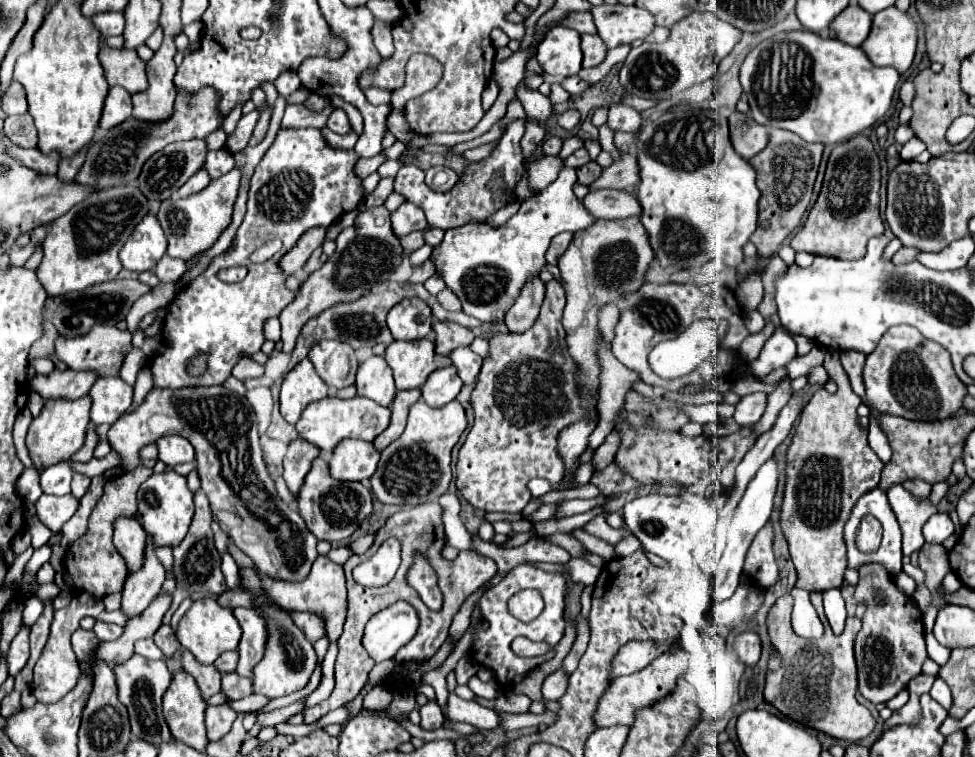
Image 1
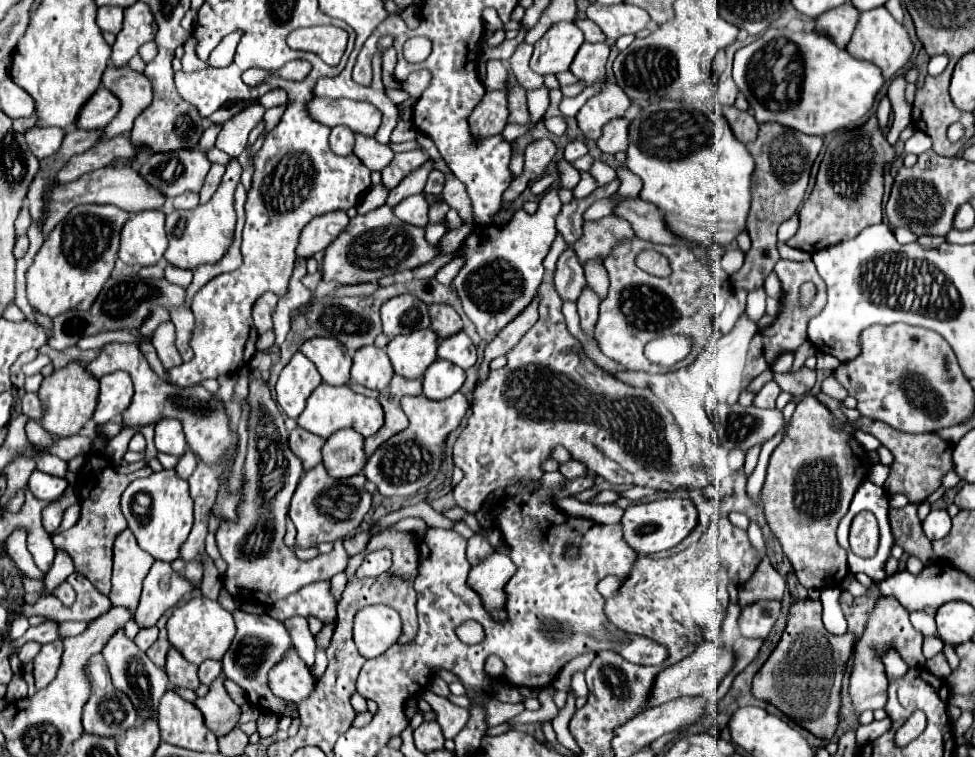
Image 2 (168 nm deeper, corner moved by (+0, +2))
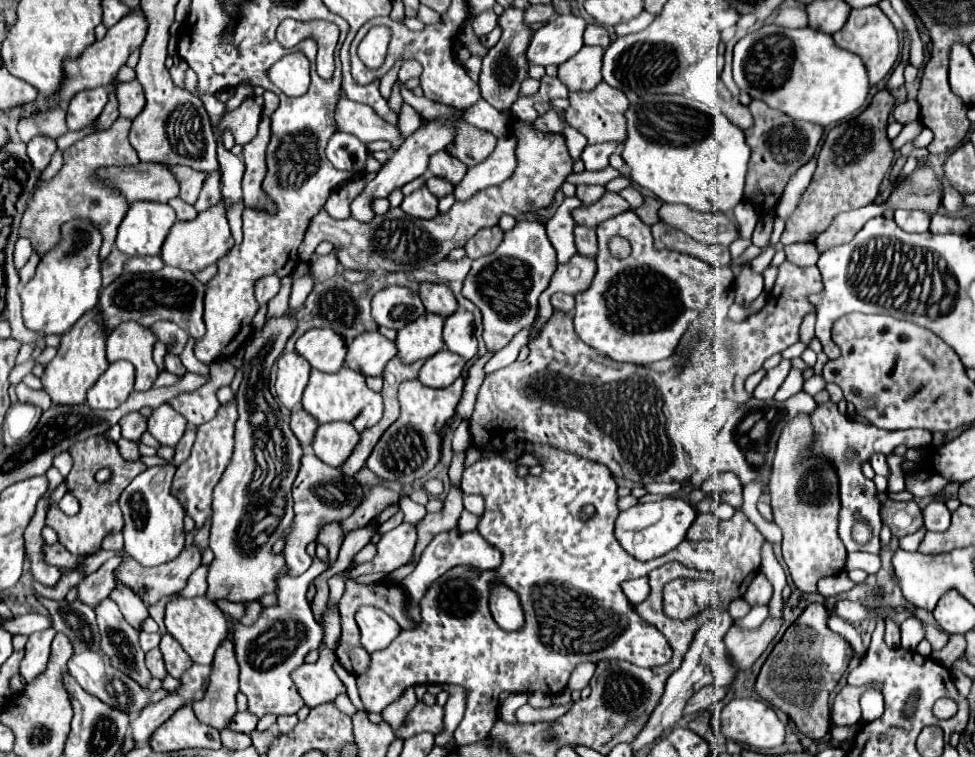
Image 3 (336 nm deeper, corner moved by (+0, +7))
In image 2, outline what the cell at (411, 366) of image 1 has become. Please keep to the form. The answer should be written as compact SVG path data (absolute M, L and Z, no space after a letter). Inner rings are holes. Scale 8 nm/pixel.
M427 328L407 336L395 336L385 350L395 374L407 380L423 378L425 370L437 360L437 334Z

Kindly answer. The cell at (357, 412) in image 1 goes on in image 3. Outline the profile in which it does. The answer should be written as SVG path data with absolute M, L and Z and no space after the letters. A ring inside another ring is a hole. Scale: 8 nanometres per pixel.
M341 367L337 373L321 373L311 369L311 377L307 381L307 389L303 391L303 409L311 413L319 423L327 421L353 421L357 413L363 409L363 405L379 403L379 393L369 391L365 385L365 377L355 373L349 367Z

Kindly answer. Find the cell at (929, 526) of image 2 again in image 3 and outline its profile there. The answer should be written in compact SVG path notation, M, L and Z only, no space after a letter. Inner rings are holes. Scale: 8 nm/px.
M931 501L923 509L923 521L927 531L945 531L951 523L951 513L943 501Z

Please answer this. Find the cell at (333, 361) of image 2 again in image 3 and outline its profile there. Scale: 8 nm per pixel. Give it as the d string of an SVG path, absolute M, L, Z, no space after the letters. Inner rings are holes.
M309 329L297 339L297 353L305 357L313 369L335 373L345 363L347 347L343 337L333 329Z

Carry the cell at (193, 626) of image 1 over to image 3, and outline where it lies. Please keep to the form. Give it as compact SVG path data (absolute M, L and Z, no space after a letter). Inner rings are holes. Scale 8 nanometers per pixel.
M173 597L167 605L165 627L167 633L171 633L179 641L179 645L193 659L193 663L203 663L203 665L211 665L217 647L229 633L229 621L225 613L207 597L195 597L195 599Z

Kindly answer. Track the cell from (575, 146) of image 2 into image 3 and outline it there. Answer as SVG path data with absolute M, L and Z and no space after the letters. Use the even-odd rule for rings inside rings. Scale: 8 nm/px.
M603 143L603 145L587 145L583 149L583 163L587 171L601 171L609 165L609 155L615 151L617 143Z

